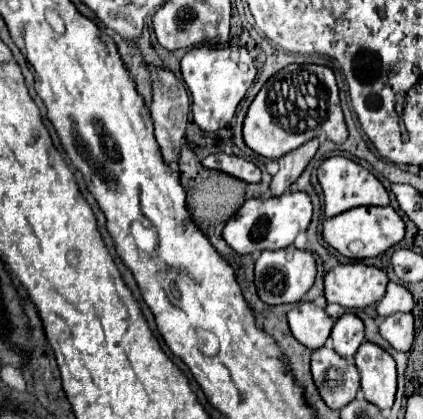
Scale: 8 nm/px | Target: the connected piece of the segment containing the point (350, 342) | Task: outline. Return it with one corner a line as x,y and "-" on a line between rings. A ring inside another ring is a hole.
352,312
342,314
332,328
332,340
334,350
340,352
340,356
352,358
364,340
364,322

